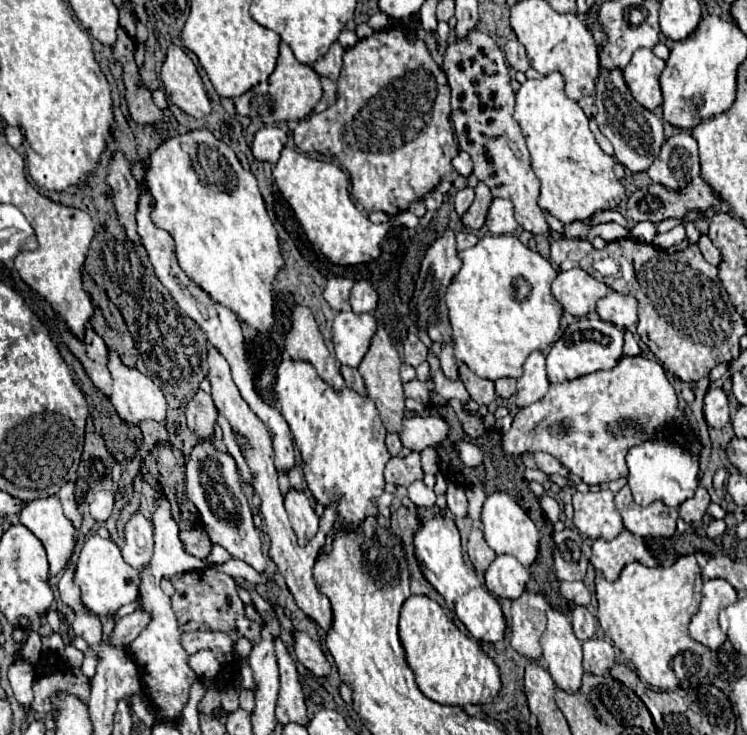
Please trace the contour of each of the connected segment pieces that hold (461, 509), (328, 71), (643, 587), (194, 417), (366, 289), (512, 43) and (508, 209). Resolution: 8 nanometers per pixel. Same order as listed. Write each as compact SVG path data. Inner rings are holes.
M449 484L447 492L447 508L451 510L453 516L459 516L459 518L465 518L467 516L467 498L465 498L465 490L461 486L455 486L455 484Z
M335 42L331 48L329 48L329 52L327 52L327 56L325 58L321 58L321 60L317 60L315 64L313 64L313 70L319 74L319 76L325 76L325 78L331 78L331 80L337 80L339 78L339 72L341 72L341 66L343 66L343 46L339 44L339 42Z
M687 554L687 556L681 556L677 558L671 566L655 566L655 568L649 568L649 566L643 566L639 562L631 562L623 568L619 580L615 582L607 582L603 578L601 572L597 572L597 578L595 578L595 588L597 588L597 602L599 602L599 608L597 608L597 620L601 624L601 628L605 630L605 634L615 642L615 646L623 652L623 656L635 666L639 678L655 688L661 688L661 674L665 674L665 690L675 690L679 688L679 678L675 678L675 672L673 672L673 658L681 652L681 650L699 650L699 656L705 658L705 670L699 670L697 674L691 676L691 684L699 684L703 676L707 676L709 668L711 668L711 650L701 646L699 642L695 642L689 632L687 632L687 624L691 620L691 616L697 612L699 604L702 598L703 581L701 576L701 568L695 560L693 554Z
M201 388L193 394L193 398L187 404L187 426L195 434L195 438L211 440L213 442L213 426L217 420L217 408L211 400L209 392L203 392Z
M361 280L351 290L349 302L351 302L351 308L353 308L355 314L373 312L375 306L377 306L377 292L371 288L371 284L367 280Z
M513 36L505 44L505 58L507 58L509 66L515 68L516 71L527 72L527 68L530 68L523 44Z
M493 198L491 206L489 206L489 214L487 214L485 226L493 234L513 234L519 224L513 218L513 204L511 204L511 200Z

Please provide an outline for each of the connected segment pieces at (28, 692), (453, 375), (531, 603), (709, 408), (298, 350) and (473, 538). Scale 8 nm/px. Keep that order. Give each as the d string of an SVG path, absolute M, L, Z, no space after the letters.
M21 662L21 664L11 664L7 668L7 678L9 684L19 700L19 704L23 706L23 710L29 710L29 704L33 700L33 690L31 684L35 680L35 668L29 662Z
M445 344L445 346L443 346L439 360L441 360L441 370L443 370L445 378L457 380L457 378L459 378L459 376L457 376L457 364L455 364L455 358L453 358L453 346L451 346L451 344Z
M523 592L511 606L511 646L529 660L541 656L539 638L545 632L547 602L541 594Z
M721 388L709 390L705 396L705 420L713 428L725 428L729 424L729 404Z
M293 306L291 310L291 330L285 336L285 352L291 358L307 360L315 366L317 374L331 384L333 388L341 390L345 386L337 362L331 358L319 326L313 318L313 312L307 306Z
M475 528L471 534L469 534L469 544L467 544L467 552L469 552L469 558L477 570L477 574L481 576L489 564L495 560L495 552L487 546L485 538L483 538L483 532L479 528Z

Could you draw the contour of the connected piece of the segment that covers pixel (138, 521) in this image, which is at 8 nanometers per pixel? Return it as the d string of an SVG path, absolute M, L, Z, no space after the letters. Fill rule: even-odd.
M133 512L125 524L125 544L121 548L123 558L135 570L141 570L153 554L153 525L141 512Z

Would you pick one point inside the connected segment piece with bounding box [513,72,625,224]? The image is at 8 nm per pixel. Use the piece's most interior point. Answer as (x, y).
(577, 180)

